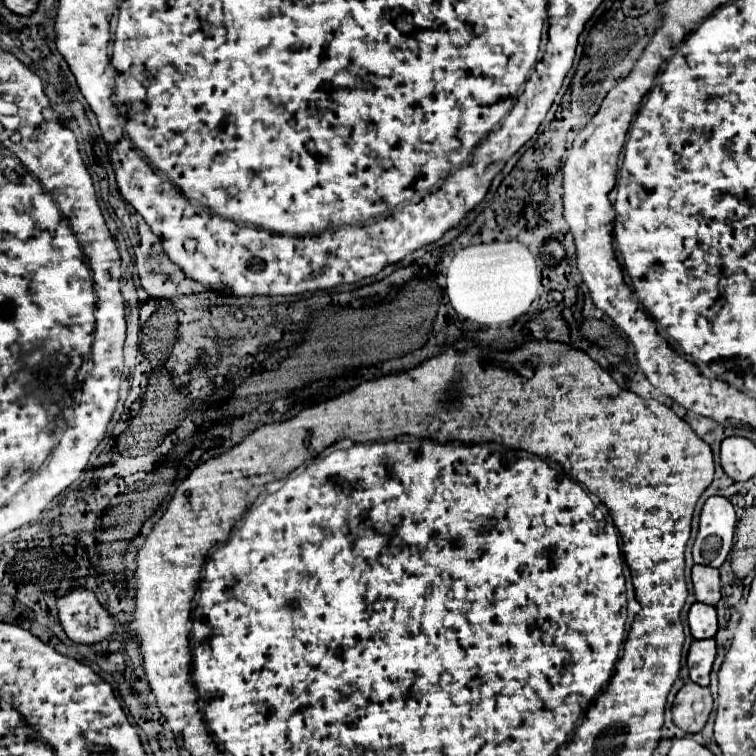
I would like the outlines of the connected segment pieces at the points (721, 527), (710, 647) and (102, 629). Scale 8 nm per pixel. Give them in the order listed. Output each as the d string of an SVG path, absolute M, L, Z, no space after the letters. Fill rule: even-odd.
M711 496L701 510L701 524L693 546L695 564L719 568L731 552L735 534L735 510L723 496Z
M713 638L707 640L695 640L689 648L687 656L687 666L689 666L689 676L693 682L699 686L709 686L709 674L713 668L713 660L717 654L717 644Z
M75 588L57 600L59 622L77 644L95 644L119 634L117 620L101 606L91 590Z

